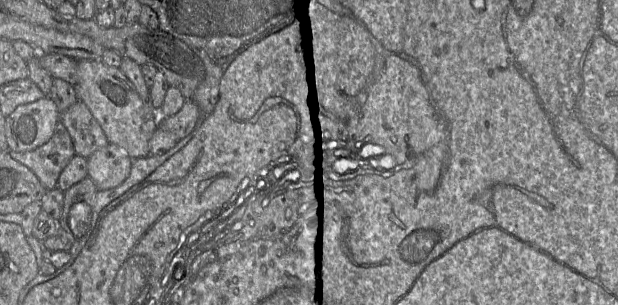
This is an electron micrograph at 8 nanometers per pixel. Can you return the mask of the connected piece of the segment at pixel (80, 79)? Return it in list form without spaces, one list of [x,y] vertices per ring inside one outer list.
[[[80,60],[77,64],[77,84],[74,87],[78,99],[89,108],[109,143],[124,149],[132,159],[150,155],[149,142],[158,128],[160,113],[140,98],[119,68],[107,66],[101,60]]]

